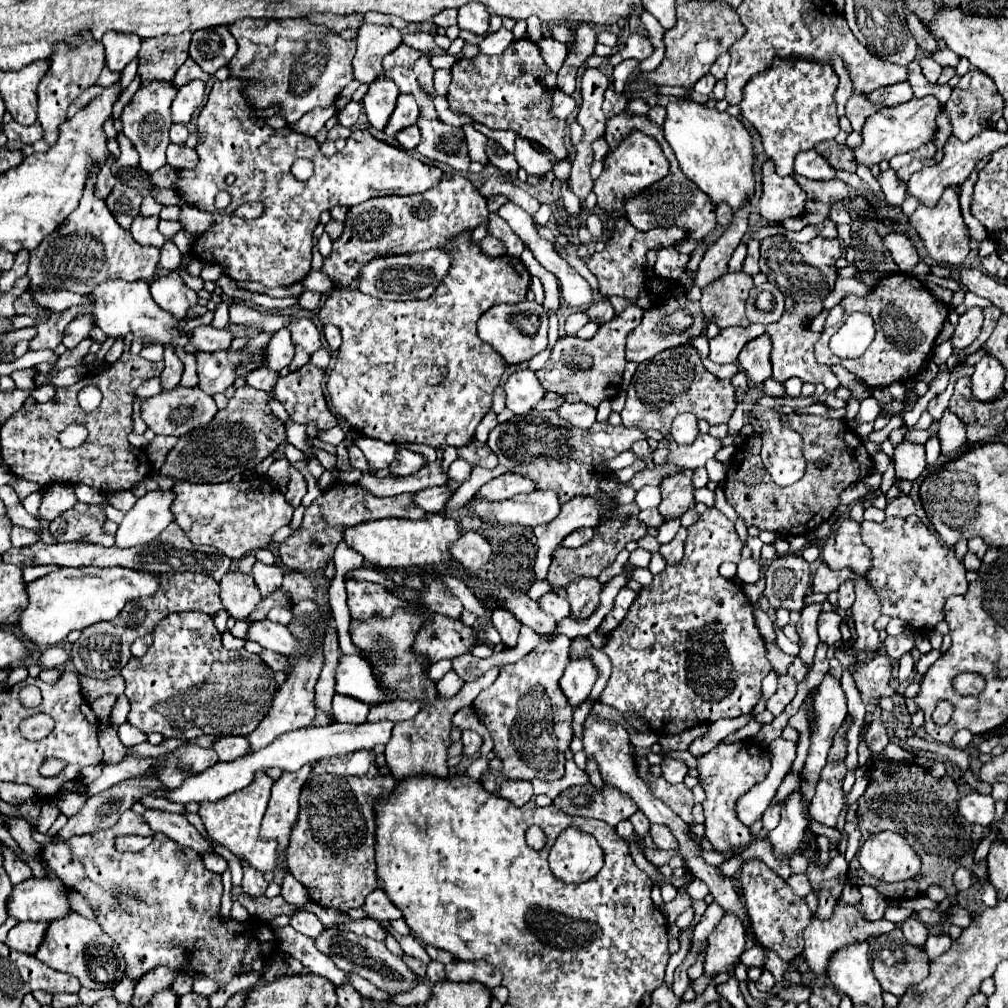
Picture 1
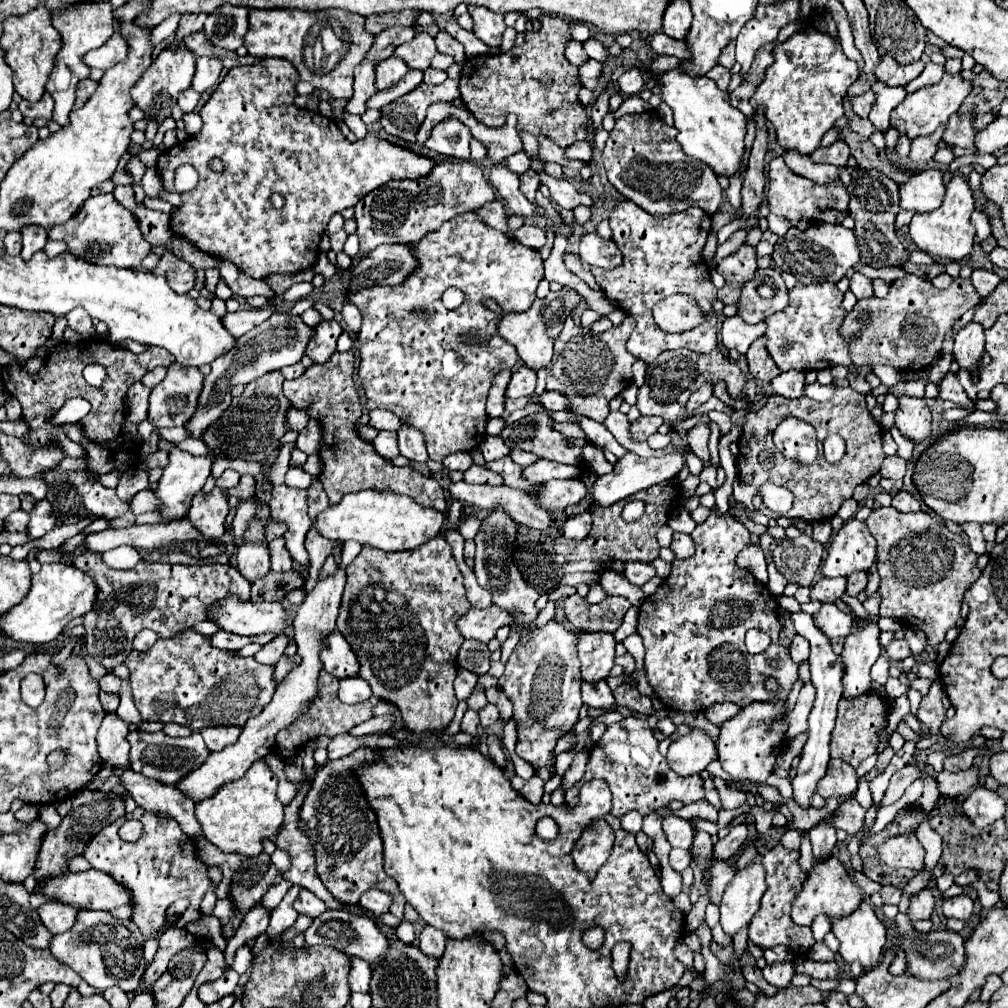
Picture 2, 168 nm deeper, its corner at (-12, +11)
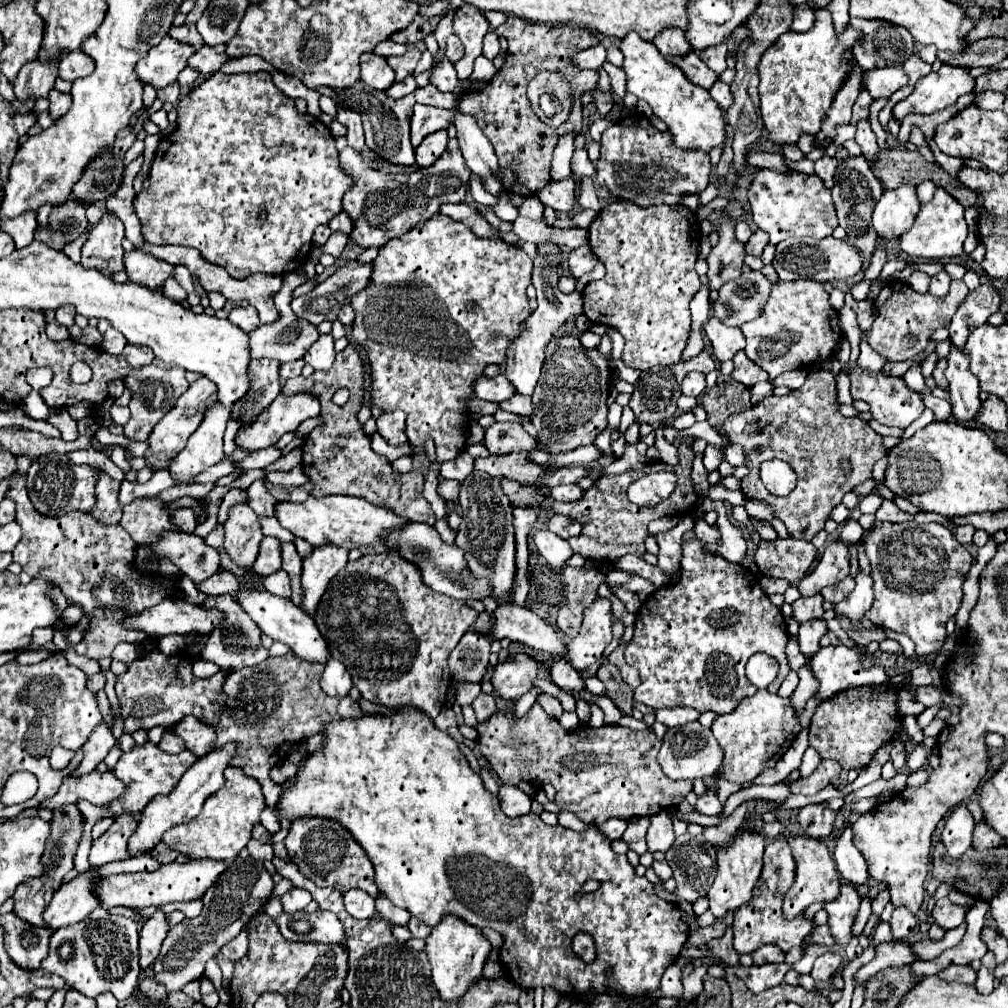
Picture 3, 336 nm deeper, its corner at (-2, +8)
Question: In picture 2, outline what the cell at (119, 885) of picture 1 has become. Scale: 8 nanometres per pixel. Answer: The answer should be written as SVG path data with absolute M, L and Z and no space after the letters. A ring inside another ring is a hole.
M136 808L130 818L142 822L142 838L138 842L124 842L118 836L118 828L124 822L124 818L120 818L104 828L104 832L96 834L96 838L92 838L92 842L84 850L84 858L92 864L92 868L104 870L114 880L120 880L120 884L128 886L134 898L132 920L136 922L144 938L158 938L160 932L168 928L164 924L166 908L178 898L188 898L190 906L176 922L176 926L184 928L186 922L198 920L200 902L210 888L210 880L206 876L206 864L196 858L194 840L180 830L180 824L176 820L160 820L156 814L142 808Z

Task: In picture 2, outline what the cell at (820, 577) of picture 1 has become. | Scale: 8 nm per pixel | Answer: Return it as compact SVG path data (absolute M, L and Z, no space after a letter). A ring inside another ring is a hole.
M838 576L834 580L820 580L812 586L810 602L822 602L822 604L834 604L846 590L846 578Z

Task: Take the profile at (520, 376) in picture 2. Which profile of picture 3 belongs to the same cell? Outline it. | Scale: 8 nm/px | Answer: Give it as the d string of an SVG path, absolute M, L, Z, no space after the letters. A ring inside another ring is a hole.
M502 373L492 379L482 375L474 383L474 393L476 393L476 397L486 399L486 401L494 401L494 403L502 403L502 401L510 399L512 395L516 395L514 387L510 387L510 381Z

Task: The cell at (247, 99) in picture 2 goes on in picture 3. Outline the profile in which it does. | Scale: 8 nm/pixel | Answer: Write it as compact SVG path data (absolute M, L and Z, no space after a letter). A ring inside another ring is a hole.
M222 71L214 73L210 79L206 79L202 85L198 85L194 91L184 95L178 103L178 129L172 131L168 137L164 137L156 149L148 179L150 187L144 189L134 199L136 215L142 221L142 233L146 241L154 245L170 243L170 245L188 245L202 253L204 259L208 259L214 265L224 267L234 279L246 279L254 273L268 273L268 275L286 275L288 271L296 271L300 265L306 263L310 247L312 247L312 235L318 225L328 223L332 217L336 217L342 211L342 197L352 187L352 177L346 175L346 171L340 165L338 149L334 147L334 137L330 129L318 119L308 113L298 113L294 107L294 101L278 91L278 87L272 83L272 75L266 71L258 73L244 73L244 75L226 75ZM260 211L266 211L268 217L260 219Z

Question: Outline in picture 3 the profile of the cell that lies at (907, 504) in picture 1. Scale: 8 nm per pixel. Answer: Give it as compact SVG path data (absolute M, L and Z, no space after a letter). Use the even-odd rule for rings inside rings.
M884 499L880 509L876 511L876 519L890 521L890 523L904 523L904 521L912 521L914 517L910 513L904 513L902 509L898 509L890 499Z

